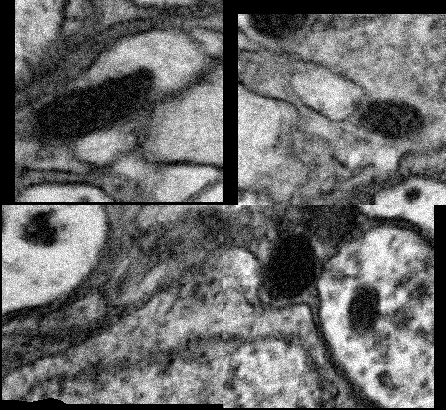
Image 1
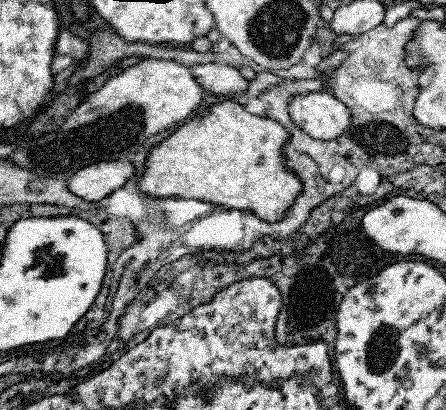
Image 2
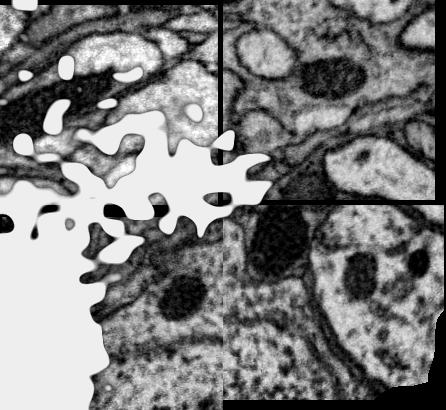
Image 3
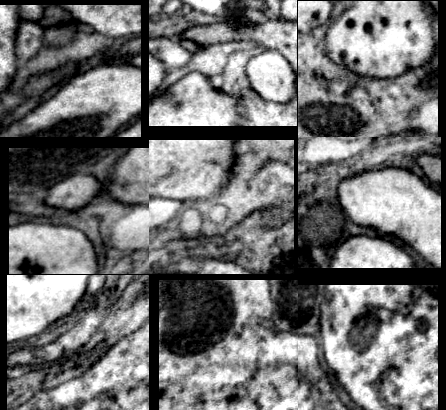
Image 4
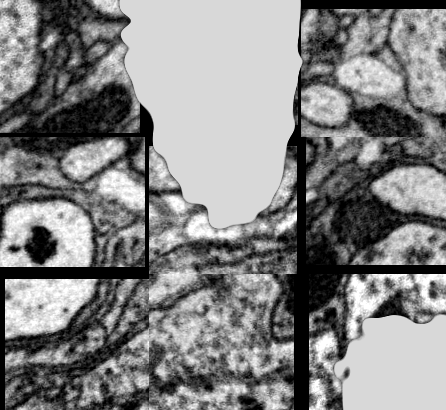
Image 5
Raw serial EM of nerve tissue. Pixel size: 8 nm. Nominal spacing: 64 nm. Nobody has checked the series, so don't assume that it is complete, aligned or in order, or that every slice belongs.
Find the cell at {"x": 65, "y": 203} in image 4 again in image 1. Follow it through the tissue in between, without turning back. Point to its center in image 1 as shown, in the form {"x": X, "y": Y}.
{"x": 99, "y": 148}

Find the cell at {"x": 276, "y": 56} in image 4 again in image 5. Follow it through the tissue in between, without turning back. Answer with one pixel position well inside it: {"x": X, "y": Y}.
{"x": 321, "y": 103}

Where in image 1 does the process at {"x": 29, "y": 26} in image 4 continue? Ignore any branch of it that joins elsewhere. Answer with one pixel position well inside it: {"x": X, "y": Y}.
{"x": 78, "y": 5}

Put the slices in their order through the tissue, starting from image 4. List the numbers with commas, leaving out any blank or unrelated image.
4, 3, 1, 2, 5

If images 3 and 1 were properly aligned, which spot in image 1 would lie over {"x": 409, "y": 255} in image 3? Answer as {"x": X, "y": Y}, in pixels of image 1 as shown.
{"x": 411, "y": 285}

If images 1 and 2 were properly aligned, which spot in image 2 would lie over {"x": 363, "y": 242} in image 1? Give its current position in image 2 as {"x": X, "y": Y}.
{"x": 379, "y": 275}

